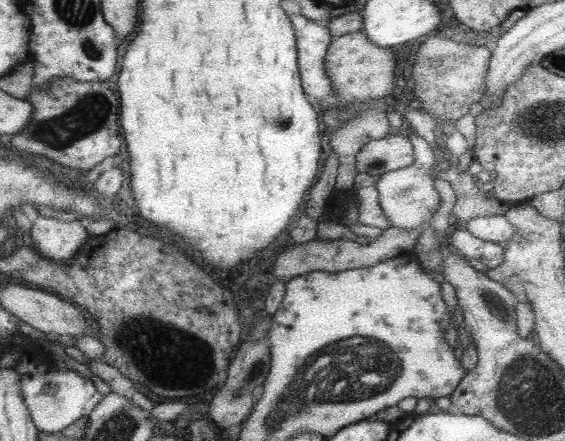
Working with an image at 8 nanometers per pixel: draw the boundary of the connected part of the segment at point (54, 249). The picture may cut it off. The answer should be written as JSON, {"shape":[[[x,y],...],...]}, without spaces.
{"shape":[[[39,214],[29,232],[31,245],[37,254],[63,264],[65,260],[71,260],[73,252],[77,252],[77,248],[87,240],[86,229],[77,220],[64,222],[45,218],[43,214]]]}

